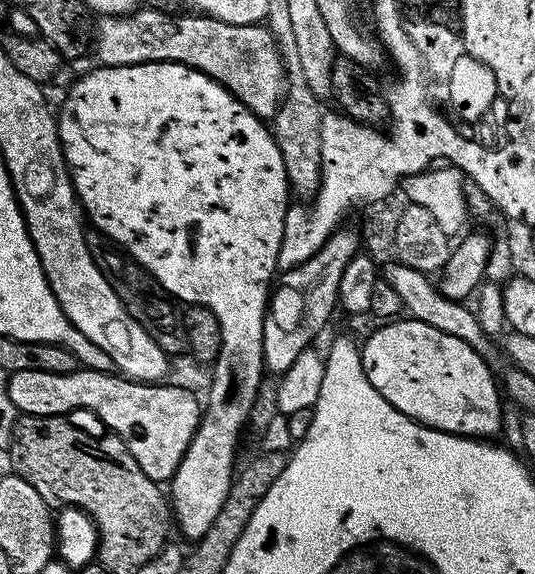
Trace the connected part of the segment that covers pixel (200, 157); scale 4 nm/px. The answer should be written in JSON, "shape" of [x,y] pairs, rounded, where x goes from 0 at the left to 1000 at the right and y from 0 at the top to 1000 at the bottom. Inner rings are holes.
{"shape":[[[271,108],[252,115],[185,113],[181,120],[164,124],[155,136],[142,138],[133,146],[116,186],[107,186],[105,192],[116,270],[123,275],[123,293],[131,298],[131,314],[138,321],[138,336],[146,340],[151,364],[166,385],[168,380],[176,385],[170,387],[174,399],[189,404],[245,449],[254,451],[258,462],[275,470],[310,503],[320,519],[340,530],[389,537],[404,551],[404,557],[411,557],[415,598],[407,624],[396,632],[400,660],[393,666],[393,688],[381,693],[378,733],[370,737],[370,749],[344,787],[344,801],[336,801],[314,847],[314,868],[321,876],[321,902],[329,911],[331,929],[335,923],[344,936],[355,937],[353,941],[368,941],[381,934],[381,927],[389,927],[389,920],[396,920],[396,908],[404,906],[411,885],[419,885],[419,871],[426,871],[430,845],[441,831],[437,796],[445,791],[445,767],[482,697],[482,678],[490,672],[493,564],[501,554],[501,521],[508,510],[507,486],[520,470],[523,418],[531,411],[531,376],[546,352],[542,315],[535,310],[531,272],[523,272],[523,258],[516,251],[507,221],[381,125],[327,108]]]}

